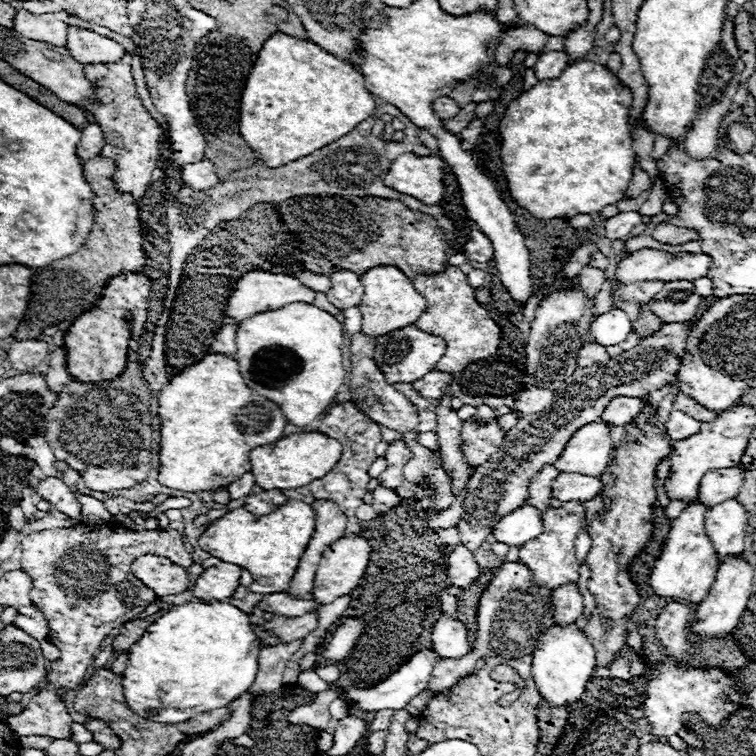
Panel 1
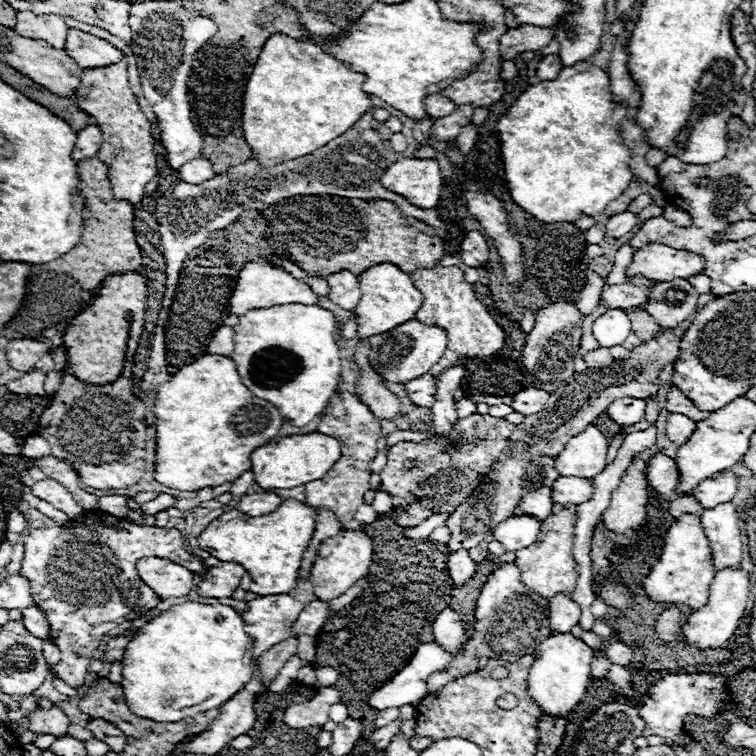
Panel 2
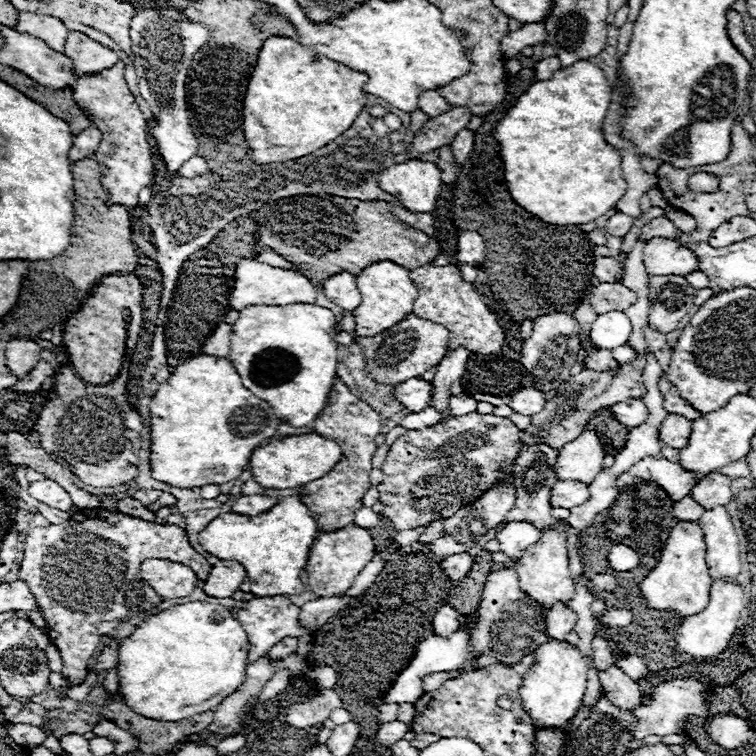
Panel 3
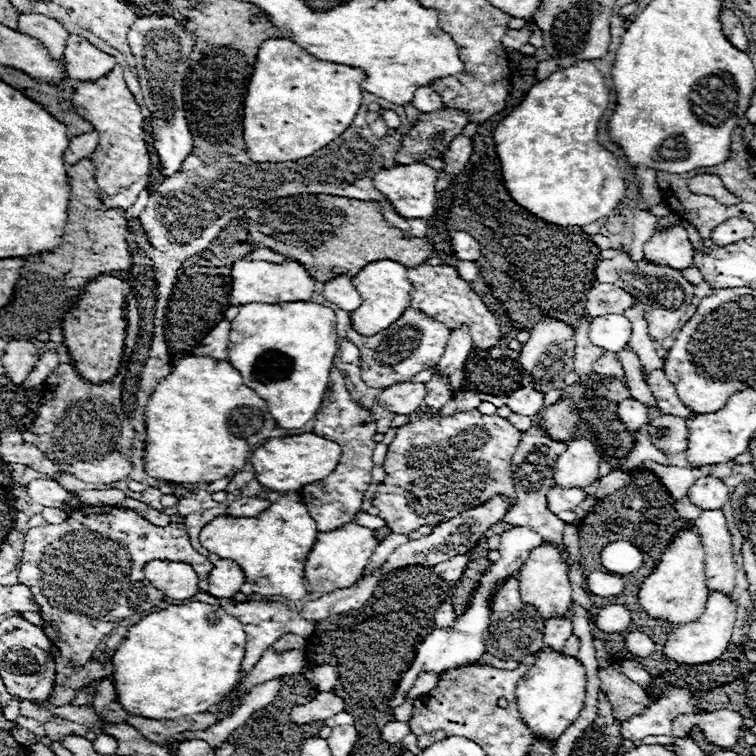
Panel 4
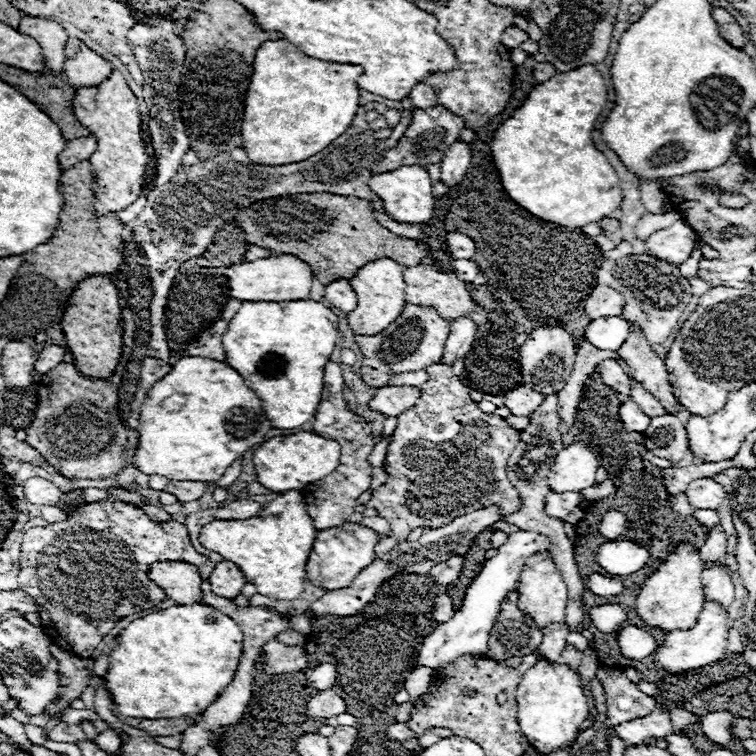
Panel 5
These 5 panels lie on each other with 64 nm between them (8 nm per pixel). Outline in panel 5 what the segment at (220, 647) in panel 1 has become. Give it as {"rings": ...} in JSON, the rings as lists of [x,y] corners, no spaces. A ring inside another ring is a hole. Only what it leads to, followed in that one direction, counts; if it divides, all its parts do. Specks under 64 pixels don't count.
{"rings":[[[206,604],[194,606],[170,606],[166,610],[148,614],[130,622],[120,634],[110,652],[108,672],[104,674],[106,688],[112,696],[116,710],[130,718],[178,718],[192,716],[206,710],[220,690],[234,678],[238,660],[242,654],[242,630],[240,626]]]}

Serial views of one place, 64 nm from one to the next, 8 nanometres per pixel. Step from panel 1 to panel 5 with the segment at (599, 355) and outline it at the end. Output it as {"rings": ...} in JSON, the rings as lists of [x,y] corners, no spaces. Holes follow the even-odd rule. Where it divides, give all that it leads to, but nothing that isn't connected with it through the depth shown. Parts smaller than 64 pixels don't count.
{"rings":[[[604,360],[596,366],[596,372],[600,374],[602,382],[606,386],[610,386],[612,390],[616,390],[618,394],[622,394],[626,400],[630,398],[632,392],[632,382],[628,378],[628,374],[624,372],[624,368],[616,362],[616,360]]]}

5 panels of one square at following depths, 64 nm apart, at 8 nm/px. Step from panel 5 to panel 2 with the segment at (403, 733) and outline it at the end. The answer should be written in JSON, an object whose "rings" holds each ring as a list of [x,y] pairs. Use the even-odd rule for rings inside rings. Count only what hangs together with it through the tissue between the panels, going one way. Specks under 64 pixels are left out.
{"rings":[[[394,720],[390,722],[388,726],[382,726],[378,728],[374,734],[372,734],[372,744],[376,748],[386,748],[390,744],[390,740],[396,736],[396,732],[400,732],[400,726],[402,726],[402,720]]]}

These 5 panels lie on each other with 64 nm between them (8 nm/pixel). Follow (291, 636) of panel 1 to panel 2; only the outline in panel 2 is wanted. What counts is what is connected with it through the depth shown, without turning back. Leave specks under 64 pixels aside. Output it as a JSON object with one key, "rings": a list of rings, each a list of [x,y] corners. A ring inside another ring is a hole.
{"rings":[[[314,600],[314,602],[308,602],[304,606],[304,610],[300,612],[298,620],[294,622],[294,632],[296,636],[300,634],[316,634],[328,620],[328,614],[330,614],[330,602],[324,602],[324,600]]]}

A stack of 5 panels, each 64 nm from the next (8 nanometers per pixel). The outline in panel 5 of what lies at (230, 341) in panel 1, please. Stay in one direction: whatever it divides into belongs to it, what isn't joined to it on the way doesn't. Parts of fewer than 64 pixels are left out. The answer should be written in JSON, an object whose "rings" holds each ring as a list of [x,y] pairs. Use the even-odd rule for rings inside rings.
{"rings":[[[226,320],[214,322],[208,330],[204,330],[200,334],[198,340],[194,340],[182,352],[182,356],[202,356],[202,358],[212,358],[212,360],[224,362],[226,360],[226,354],[224,354],[224,348],[222,348],[222,336],[224,336],[226,328],[228,328],[228,322]]]}

